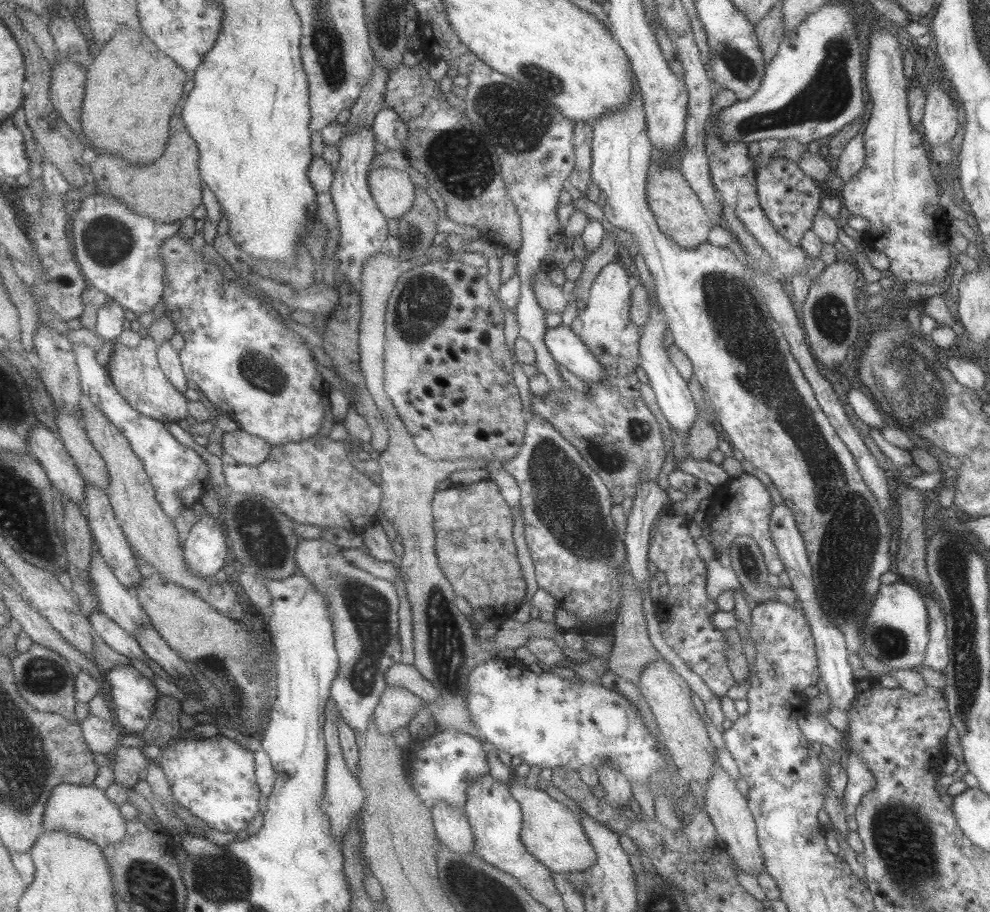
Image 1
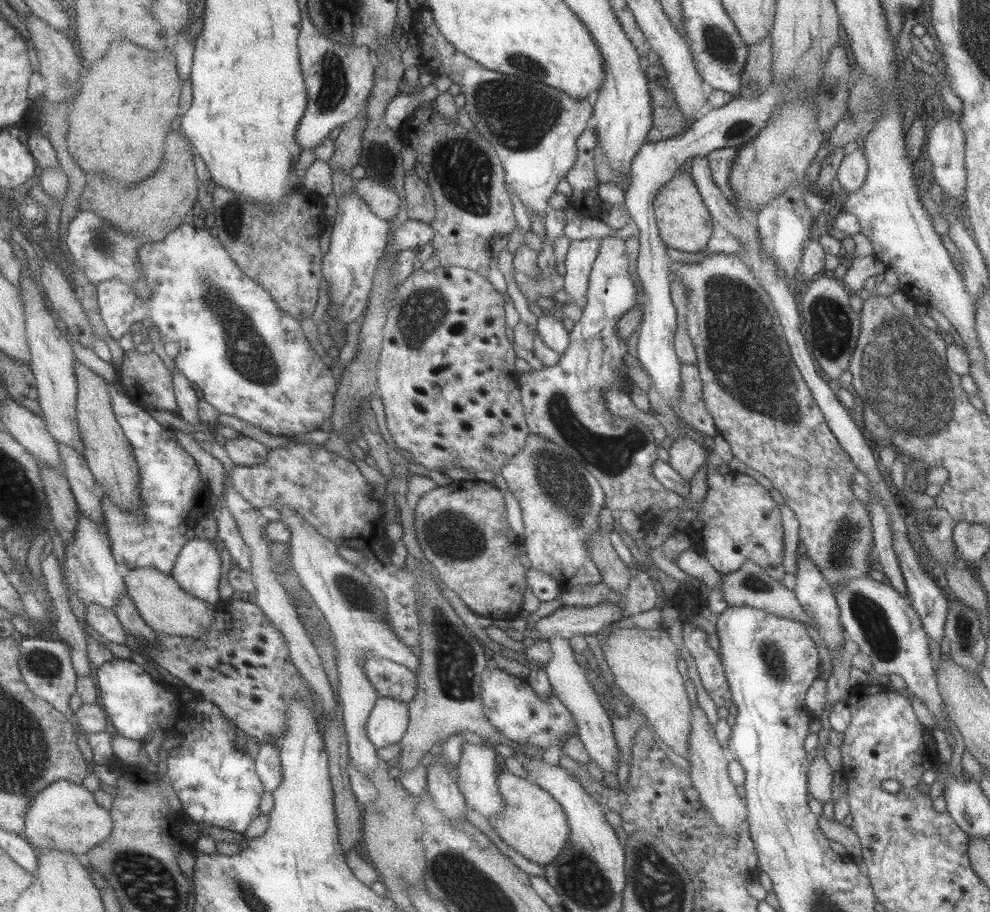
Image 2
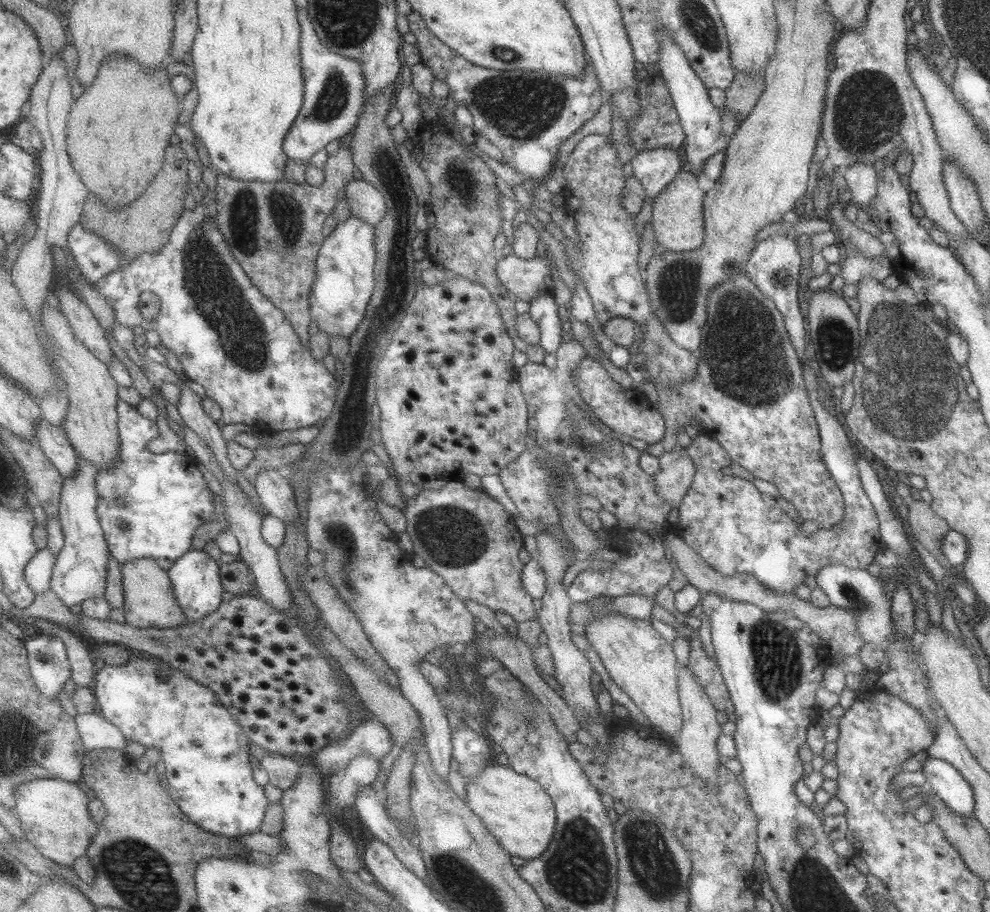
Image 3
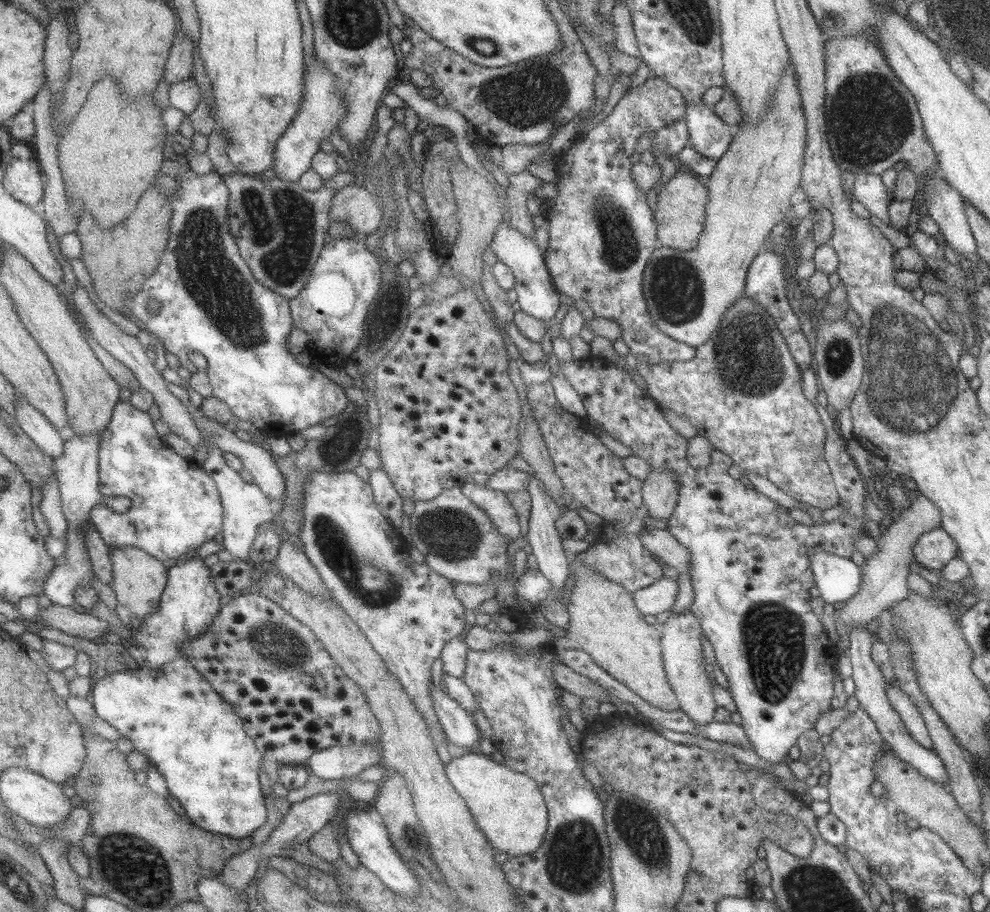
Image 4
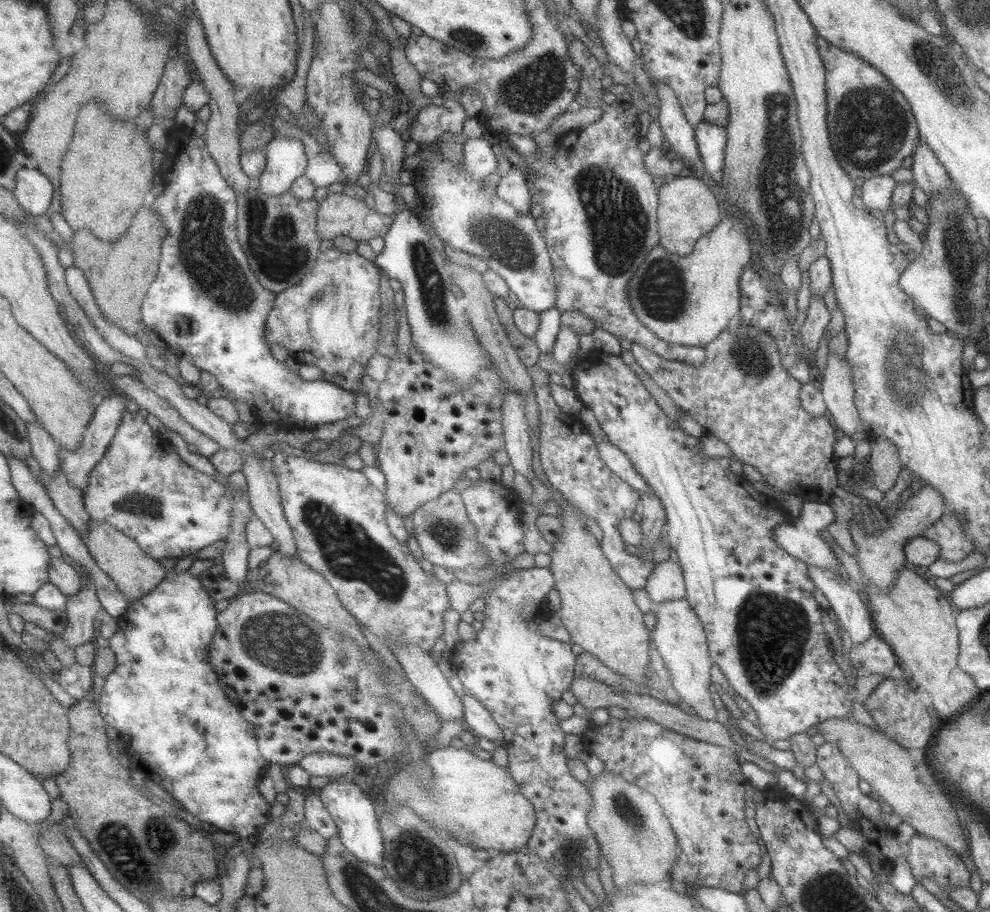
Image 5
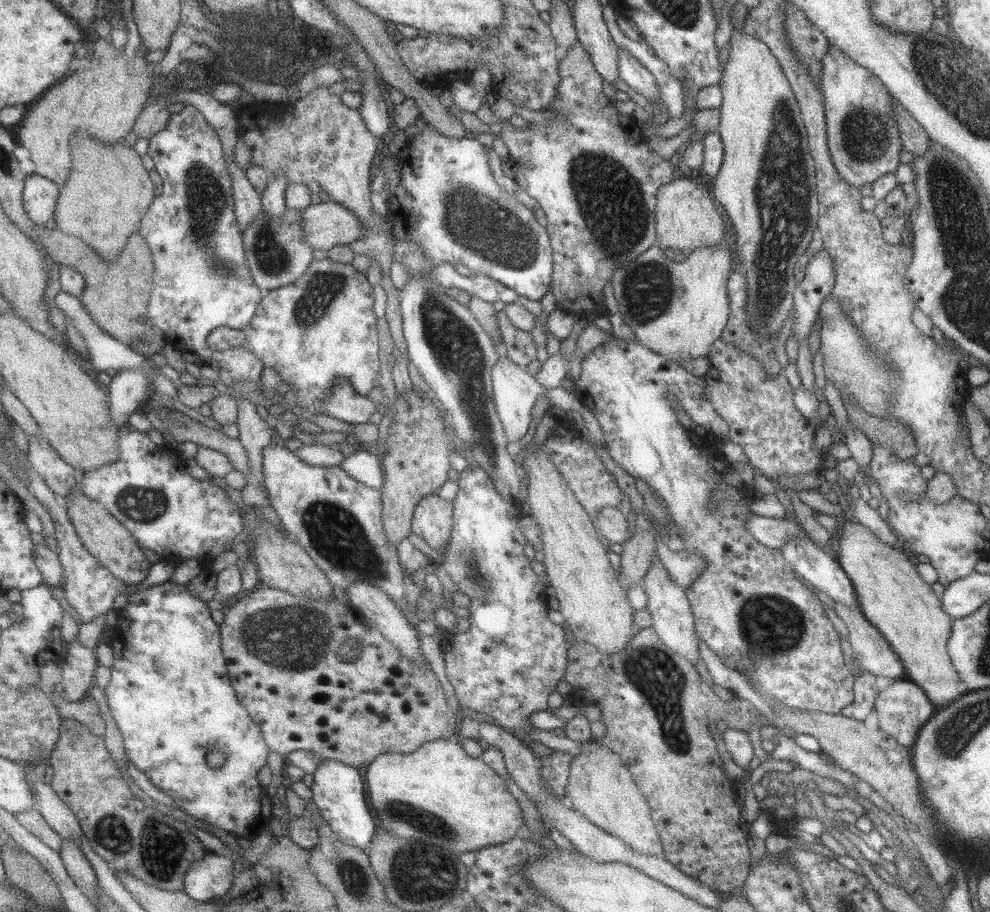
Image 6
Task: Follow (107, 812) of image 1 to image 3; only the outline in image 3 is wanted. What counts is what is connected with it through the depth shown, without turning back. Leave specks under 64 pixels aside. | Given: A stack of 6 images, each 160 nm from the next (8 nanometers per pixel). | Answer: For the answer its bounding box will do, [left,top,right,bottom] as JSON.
[14,779,98,867]

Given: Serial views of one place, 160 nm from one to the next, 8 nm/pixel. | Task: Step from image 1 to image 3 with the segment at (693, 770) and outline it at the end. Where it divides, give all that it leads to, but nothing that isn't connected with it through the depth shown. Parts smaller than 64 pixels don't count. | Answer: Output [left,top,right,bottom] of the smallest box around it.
[584,612,682,739]

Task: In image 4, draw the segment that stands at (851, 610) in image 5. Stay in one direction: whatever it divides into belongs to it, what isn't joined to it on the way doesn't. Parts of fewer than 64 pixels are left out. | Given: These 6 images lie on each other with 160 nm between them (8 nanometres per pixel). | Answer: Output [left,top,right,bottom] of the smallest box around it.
[845,627,949,790]

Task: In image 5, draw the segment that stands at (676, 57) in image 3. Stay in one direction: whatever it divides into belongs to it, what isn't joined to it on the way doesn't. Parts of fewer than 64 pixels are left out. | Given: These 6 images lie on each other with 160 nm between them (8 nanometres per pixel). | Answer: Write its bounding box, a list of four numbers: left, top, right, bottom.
[694,120,727,177]

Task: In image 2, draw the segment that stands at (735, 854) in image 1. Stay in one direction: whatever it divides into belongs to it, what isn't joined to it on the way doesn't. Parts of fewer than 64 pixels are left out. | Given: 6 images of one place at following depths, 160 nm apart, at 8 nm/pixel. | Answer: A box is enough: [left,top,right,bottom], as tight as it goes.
[686,705,747,838]

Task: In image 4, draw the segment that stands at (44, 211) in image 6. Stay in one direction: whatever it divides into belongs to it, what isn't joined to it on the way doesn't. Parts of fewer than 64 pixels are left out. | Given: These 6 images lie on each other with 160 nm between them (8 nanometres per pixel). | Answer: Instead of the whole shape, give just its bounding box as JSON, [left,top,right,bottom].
[4,158,45,209]

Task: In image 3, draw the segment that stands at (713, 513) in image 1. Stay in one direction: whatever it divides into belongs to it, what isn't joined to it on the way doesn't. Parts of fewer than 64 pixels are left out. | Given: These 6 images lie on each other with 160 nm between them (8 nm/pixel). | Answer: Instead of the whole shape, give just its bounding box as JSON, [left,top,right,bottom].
[675,365,882,594]

